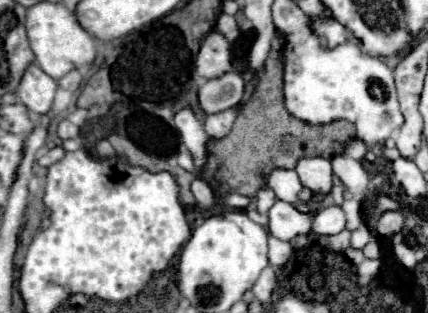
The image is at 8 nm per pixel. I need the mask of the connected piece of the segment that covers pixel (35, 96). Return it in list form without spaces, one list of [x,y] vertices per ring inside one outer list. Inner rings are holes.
[[[30,64],[20,80],[16,96],[34,114],[46,114],[52,108],[54,92],[56,92],[56,80],[52,80],[36,64]]]

